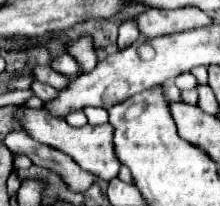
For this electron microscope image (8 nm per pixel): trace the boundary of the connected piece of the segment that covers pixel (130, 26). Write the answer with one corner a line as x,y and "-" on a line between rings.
130,18
120,26
120,34
118,34
118,48
126,48
130,42
134,42
140,36
140,30
136,26
136,20

